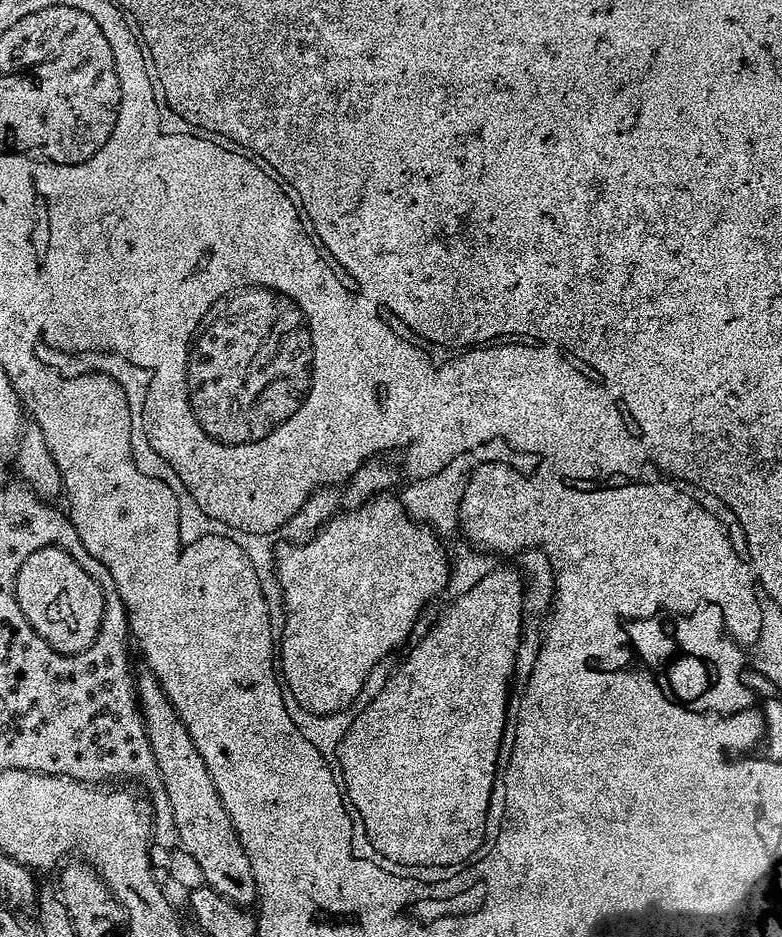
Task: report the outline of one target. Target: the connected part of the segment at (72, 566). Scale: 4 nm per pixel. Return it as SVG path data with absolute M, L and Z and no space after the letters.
M46 547L32 554L16 579L16 597L32 629L58 653L76 655L93 644L104 621L105 598L101 587L60 548Z

